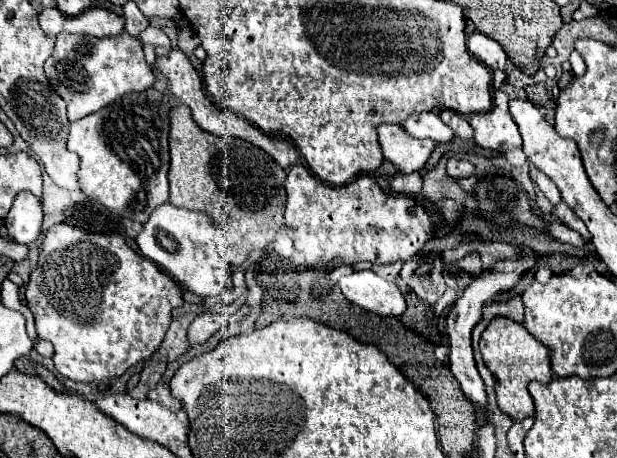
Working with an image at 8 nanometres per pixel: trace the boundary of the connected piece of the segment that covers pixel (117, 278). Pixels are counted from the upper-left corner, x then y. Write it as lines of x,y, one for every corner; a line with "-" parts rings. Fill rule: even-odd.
67,223
53,225
45,233
39,263
29,277
25,297
31,313
35,315
39,337
51,341
55,347
53,361
57,371
63,377
81,383
119,377
135,363
149,359
159,349
173,321
173,309
183,305
177,283
151,259
135,253
123,235
87,233

